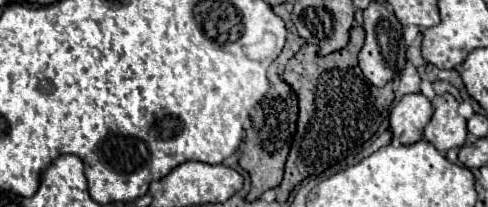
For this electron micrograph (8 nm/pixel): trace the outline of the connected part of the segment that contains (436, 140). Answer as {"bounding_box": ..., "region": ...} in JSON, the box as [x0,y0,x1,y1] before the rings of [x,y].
{"bounding_box":[425,93,467,151],"region":[[[443,93],[433,99],[433,119],[425,127],[425,139],[437,151],[449,151],[453,147],[461,147],[467,139],[467,121],[457,113],[459,103],[453,95]]]}

